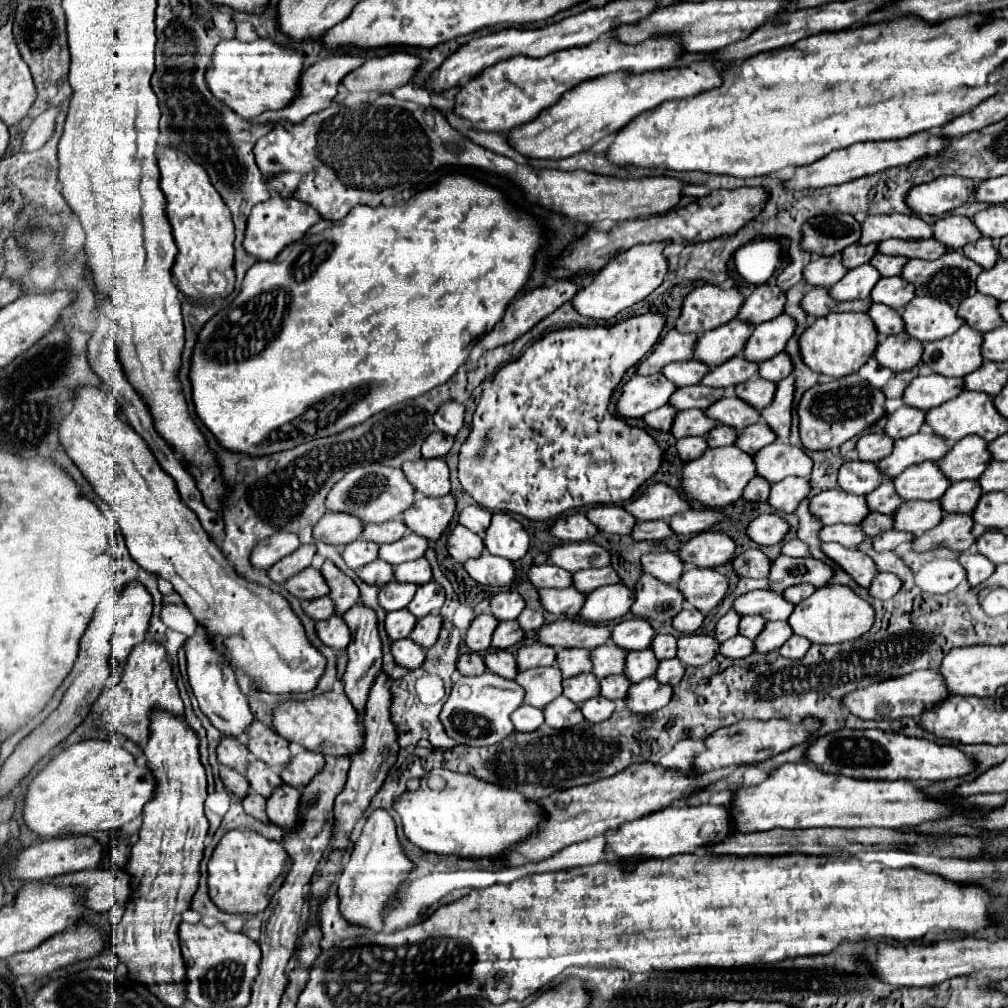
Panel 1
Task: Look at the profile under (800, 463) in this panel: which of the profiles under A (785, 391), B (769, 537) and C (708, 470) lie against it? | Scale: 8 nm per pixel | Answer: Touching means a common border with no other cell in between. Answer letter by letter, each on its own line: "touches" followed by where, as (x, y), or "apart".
A: touches (782, 442)
B: apart
C: touches (754, 465)

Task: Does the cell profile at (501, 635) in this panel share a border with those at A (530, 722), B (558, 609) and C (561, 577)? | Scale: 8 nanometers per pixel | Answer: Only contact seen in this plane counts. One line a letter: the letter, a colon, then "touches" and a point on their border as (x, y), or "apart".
A: apart
B: apart
C: apart

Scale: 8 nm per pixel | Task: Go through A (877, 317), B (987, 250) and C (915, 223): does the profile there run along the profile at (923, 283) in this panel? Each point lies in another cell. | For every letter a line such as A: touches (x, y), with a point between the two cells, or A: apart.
A: apart
B: touches (972, 259)
C: apart

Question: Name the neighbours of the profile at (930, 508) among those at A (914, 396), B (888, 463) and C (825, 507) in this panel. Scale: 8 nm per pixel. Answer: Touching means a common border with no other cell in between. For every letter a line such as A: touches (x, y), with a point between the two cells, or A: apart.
A: apart
B: apart
C: apart

